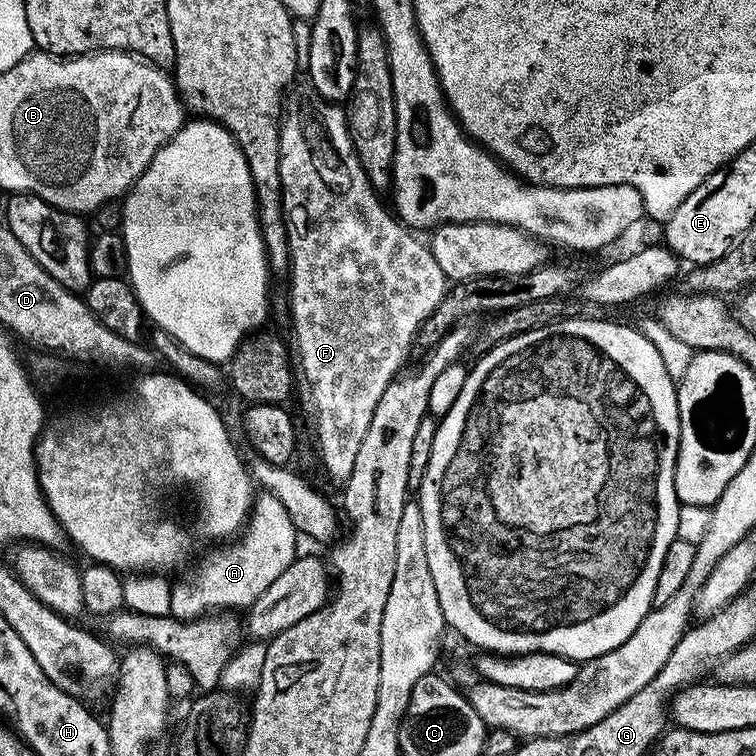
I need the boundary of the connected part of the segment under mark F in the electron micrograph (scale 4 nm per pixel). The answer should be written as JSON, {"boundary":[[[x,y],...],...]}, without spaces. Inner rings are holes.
{"boundary":[[[297,83],[295,87],[287,93],[284,101],[284,110],[280,117],[280,177],[282,178],[282,202],[284,203],[284,221],[286,222],[286,234],[288,235],[288,249],[290,250],[290,277],[292,276],[292,285],[288,288],[288,312],[292,315],[292,340],[294,345],[294,360],[298,365],[298,372],[304,375],[304,384],[308,387],[308,400],[312,403],[312,412],[316,415],[316,448],[320,451],[320,460],[324,463],[324,468],[328,471],[328,476],[332,480],[340,480],[346,482],[350,478],[350,474],[354,470],[354,458],[358,458],[358,446],[362,446],[362,438],[366,438],[366,430],[370,430],[370,418],[374,418],[374,410],[378,406],[378,398],[382,398],[382,394],[386,390],[386,386],[390,386],[390,382],[395,380],[401,368],[404,359],[408,356],[408,350],[412,350],[416,338],[417,330],[422,326],[422,322],[426,322],[426,318],[430,318],[430,314],[434,314],[434,310],[438,306],[438,302],[442,302],[446,291],[446,278],[442,274],[438,262],[434,262],[434,254],[428,249],[427,243],[422,239],[419,240],[417,233],[413,229],[405,226],[391,211],[384,209],[384,204],[376,189],[370,186],[370,182],[366,178],[366,174],[362,170],[362,162],[358,162],[358,154],[352,145],[350,138],[350,130],[348,129],[348,118],[345,109],[339,103],[322,98],[322,94],[315,92],[311,83]]]}

